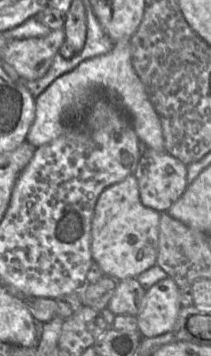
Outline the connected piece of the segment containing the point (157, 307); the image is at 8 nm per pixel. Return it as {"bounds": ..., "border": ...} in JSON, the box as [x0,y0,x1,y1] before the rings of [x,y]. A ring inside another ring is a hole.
{"bounds":[137,276,180,338],"border":[[[169,276],[162,279],[146,290],[141,310],[137,315],[138,330],[144,338],[151,338],[171,331],[177,321],[180,303],[180,288]]]}

